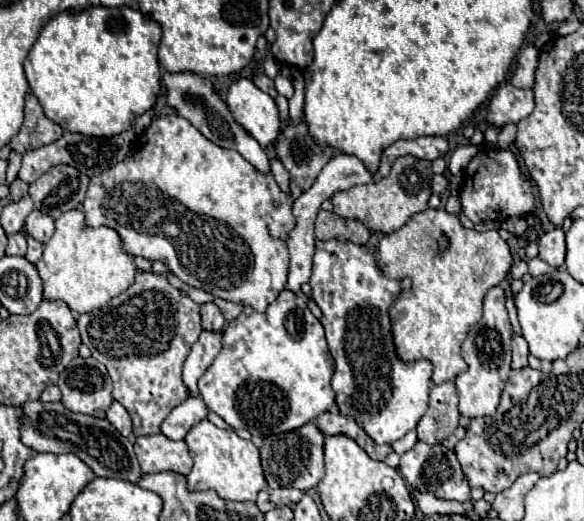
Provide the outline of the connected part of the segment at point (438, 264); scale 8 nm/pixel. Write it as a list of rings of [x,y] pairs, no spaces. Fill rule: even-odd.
[[[444,208],[424,210],[412,216],[400,230],[386,234],[378,246],[378,264],[388,278],[412,278],[412,288],[402,292],[400,298],[390,308],[392,334],[396,342],[396,352],[402,360],[420,360],[426,358],[434,364],[432,382],[442,384],[454,380],[458,374],[466,372],[468,364],[462,358],[462,342],[466,340],[472,324],[482,318],[482,300],[492,286],[498,286],[506,280],[512,268],[512,254],[506,240],[500,238],[498,230],[476,232],[460,224],[456,214],[446,212]]]

